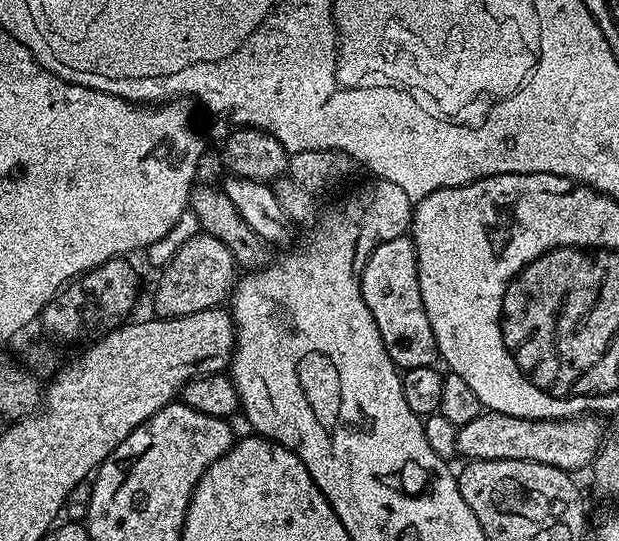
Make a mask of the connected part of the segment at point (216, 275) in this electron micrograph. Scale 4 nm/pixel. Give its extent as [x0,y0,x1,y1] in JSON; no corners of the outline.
[153,232,236,318]

